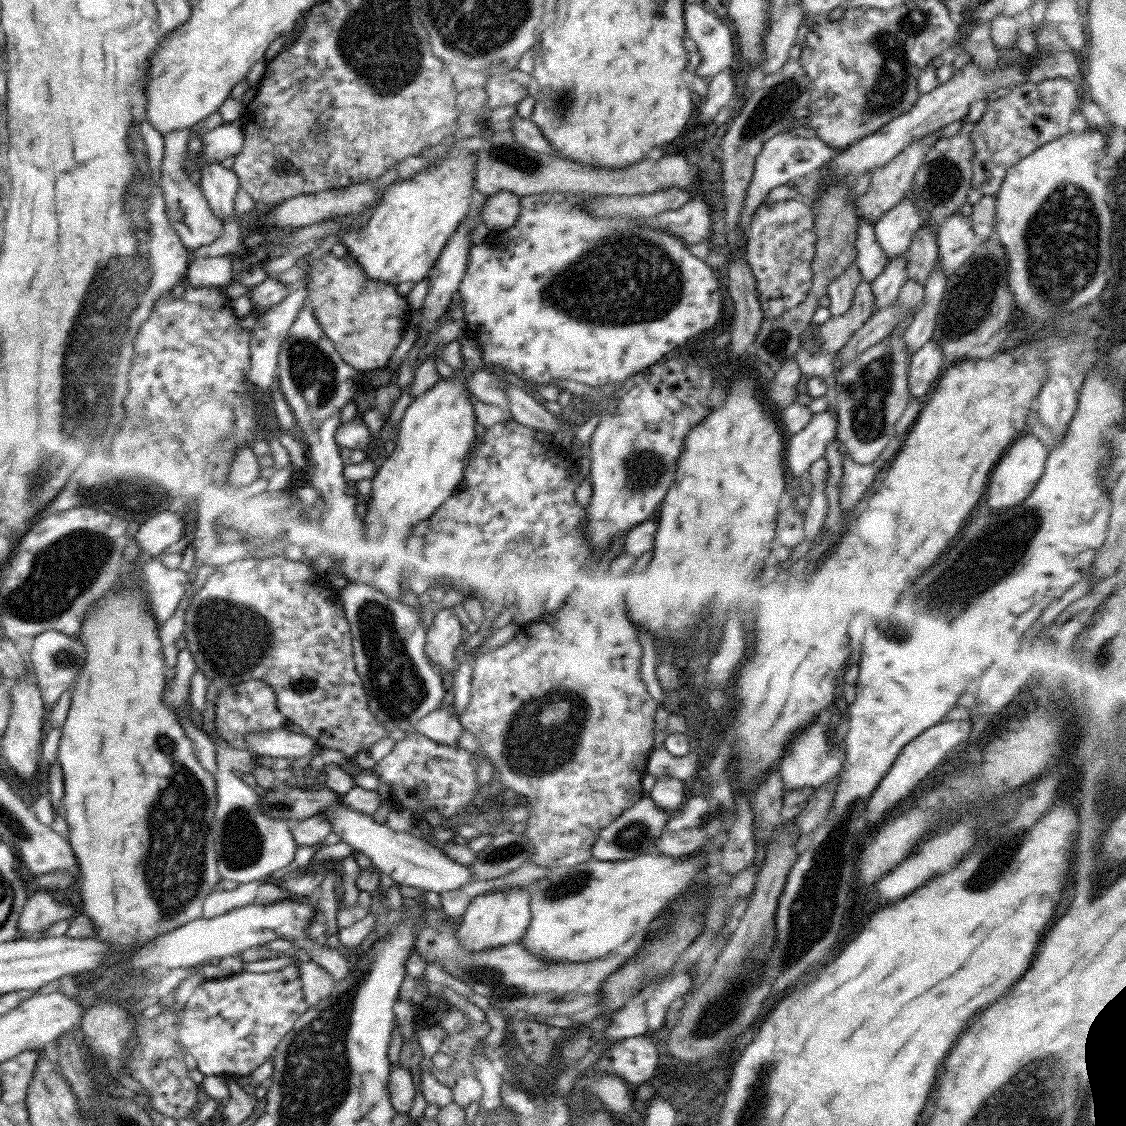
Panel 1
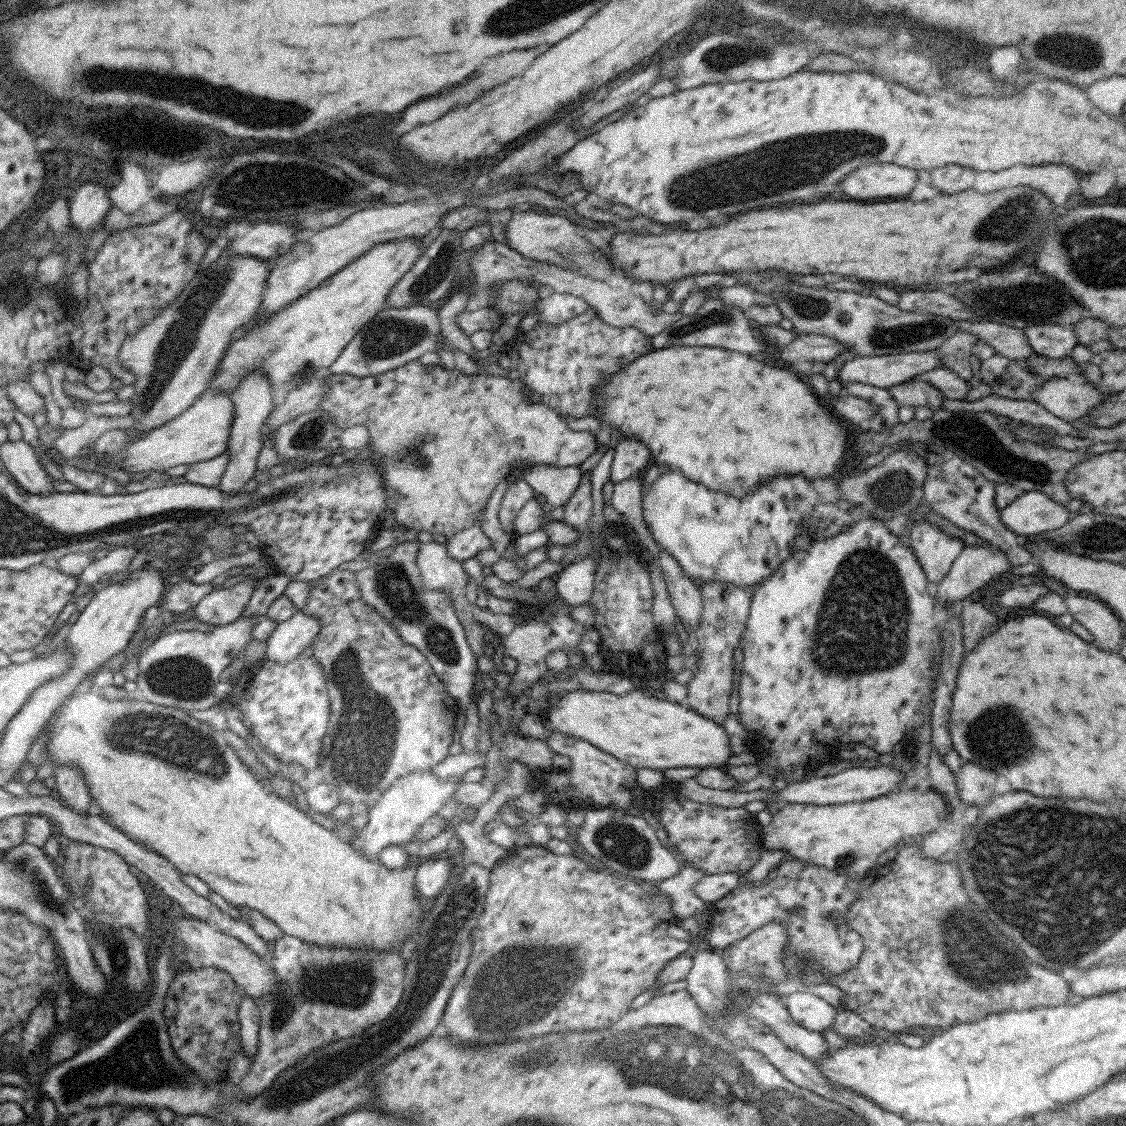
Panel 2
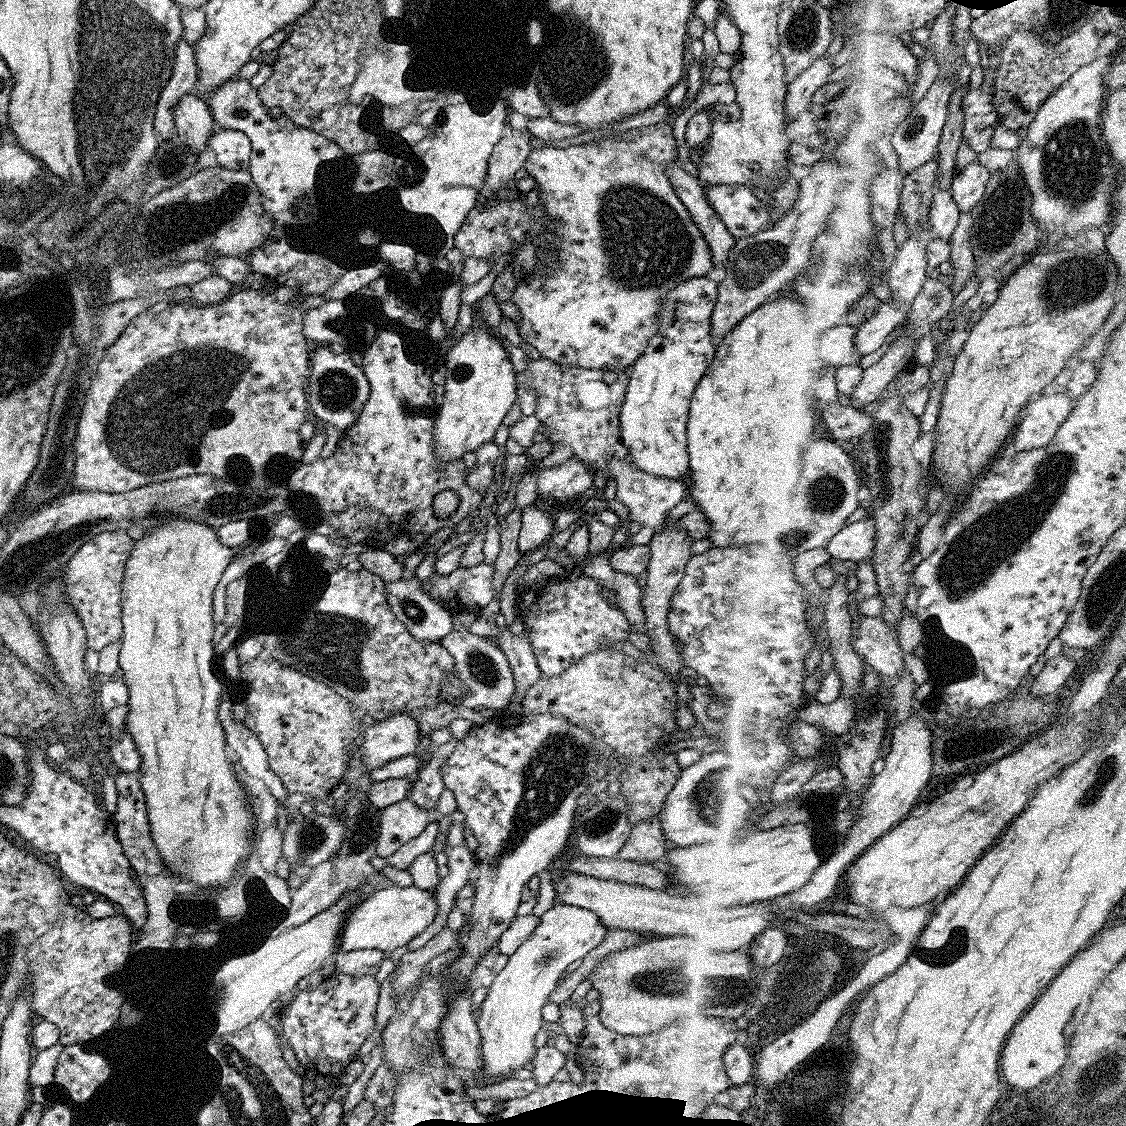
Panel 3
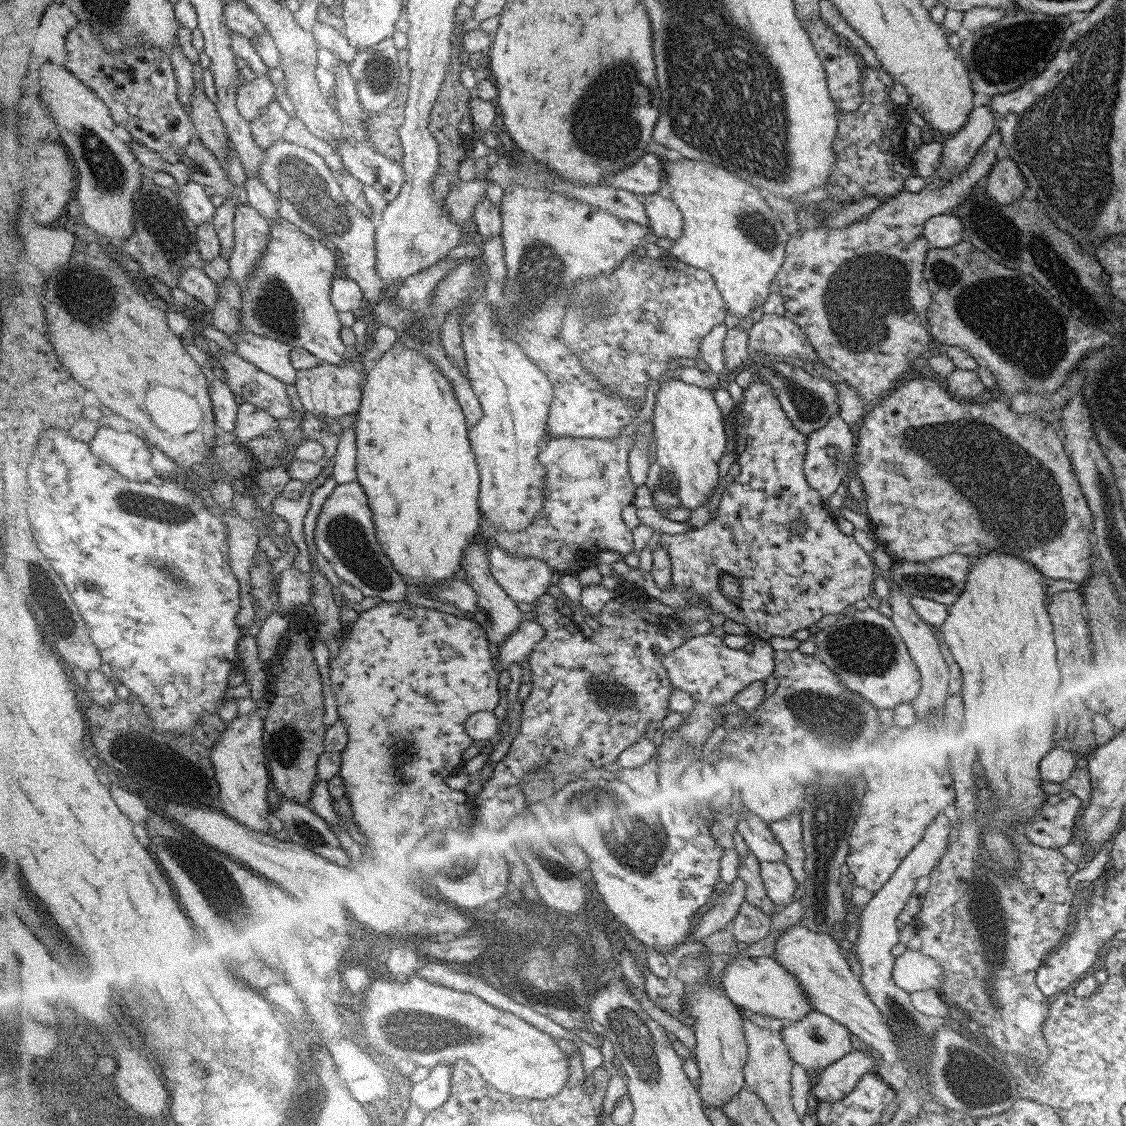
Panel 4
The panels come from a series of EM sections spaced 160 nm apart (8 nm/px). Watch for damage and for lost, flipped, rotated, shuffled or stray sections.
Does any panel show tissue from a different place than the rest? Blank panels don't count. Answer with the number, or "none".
none

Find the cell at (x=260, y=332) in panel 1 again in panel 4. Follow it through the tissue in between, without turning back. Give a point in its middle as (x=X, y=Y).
(x=777, y=335)

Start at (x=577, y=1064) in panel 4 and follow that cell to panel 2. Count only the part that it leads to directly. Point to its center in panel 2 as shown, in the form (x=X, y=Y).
(x=132, y=277)

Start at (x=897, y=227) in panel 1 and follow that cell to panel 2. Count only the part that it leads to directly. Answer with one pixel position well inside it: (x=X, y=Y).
(x=1072, y=401)

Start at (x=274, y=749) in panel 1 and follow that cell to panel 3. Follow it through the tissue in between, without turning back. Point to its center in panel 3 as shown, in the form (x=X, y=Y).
(x=397, y=737)

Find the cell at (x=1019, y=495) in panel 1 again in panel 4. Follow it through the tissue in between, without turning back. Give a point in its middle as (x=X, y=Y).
(x=126, y=450)

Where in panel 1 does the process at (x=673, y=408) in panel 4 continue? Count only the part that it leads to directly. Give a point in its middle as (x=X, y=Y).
(x=438, y=430)

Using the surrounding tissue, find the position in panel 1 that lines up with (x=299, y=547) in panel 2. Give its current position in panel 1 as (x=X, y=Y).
(x=407, y=787)

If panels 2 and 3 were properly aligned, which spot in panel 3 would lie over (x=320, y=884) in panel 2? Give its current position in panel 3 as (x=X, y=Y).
(x=176, y=638)

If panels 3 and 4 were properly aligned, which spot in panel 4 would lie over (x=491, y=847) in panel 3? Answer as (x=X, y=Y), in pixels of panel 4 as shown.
(x=689, y=915)

